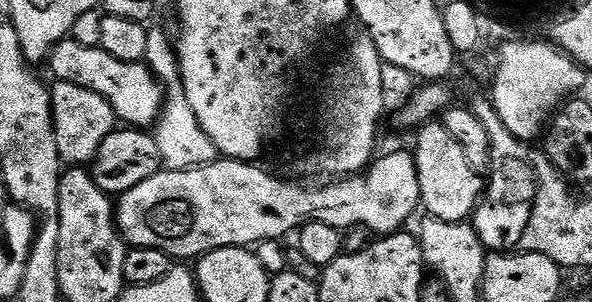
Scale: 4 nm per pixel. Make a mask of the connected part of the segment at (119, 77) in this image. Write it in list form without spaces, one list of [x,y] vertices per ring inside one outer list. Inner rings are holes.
[[[73,40],[60,41],[51,50],[49,66],[55,81],[77,83],[77,87],[89,87],[97,91],[113,107],[116,118],[127,127],[151,127],[158,121],[165,104],[165,85],[146,64],[134,61],[125,63],[113,59],[101,48],[85,47]]]

